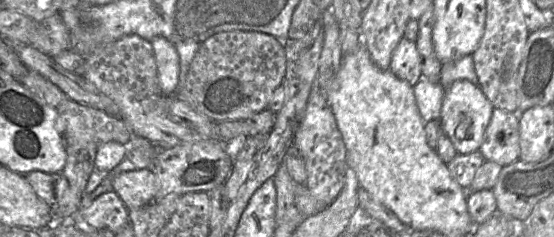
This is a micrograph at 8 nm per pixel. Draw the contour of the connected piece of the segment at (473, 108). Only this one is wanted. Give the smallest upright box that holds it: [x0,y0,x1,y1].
[440,80,493,154]

